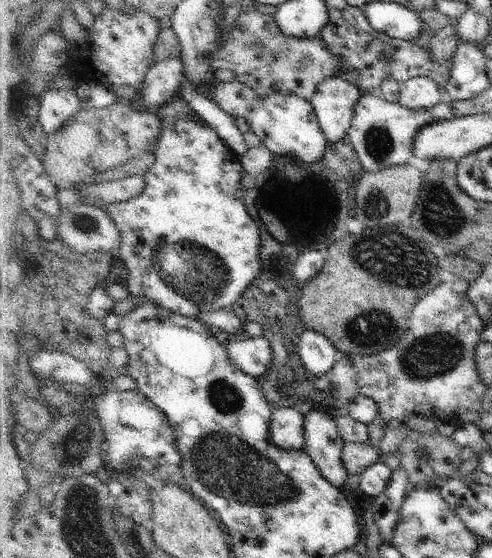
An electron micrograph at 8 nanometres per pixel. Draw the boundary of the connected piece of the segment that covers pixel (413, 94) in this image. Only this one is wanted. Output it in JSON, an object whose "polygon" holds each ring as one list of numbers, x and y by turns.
{"polygon":[[417,76,401,84,399,102,412,110,425,110,445,99,440,84,428,76]]}

